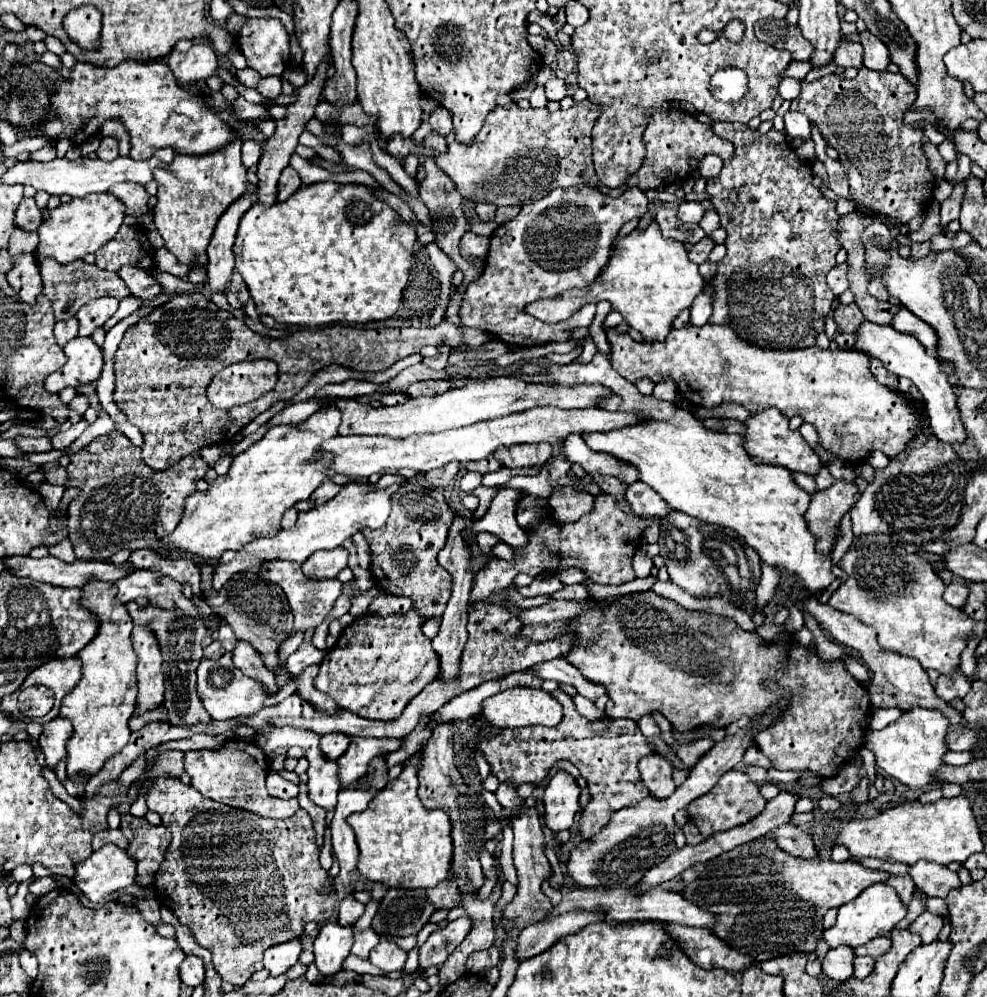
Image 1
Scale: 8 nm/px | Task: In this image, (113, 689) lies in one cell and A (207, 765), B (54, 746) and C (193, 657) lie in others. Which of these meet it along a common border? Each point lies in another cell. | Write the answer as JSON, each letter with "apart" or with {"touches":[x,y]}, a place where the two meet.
{"A":"apart","B":{"touches":[70,732]},"C":{"touches":[129,614]}}

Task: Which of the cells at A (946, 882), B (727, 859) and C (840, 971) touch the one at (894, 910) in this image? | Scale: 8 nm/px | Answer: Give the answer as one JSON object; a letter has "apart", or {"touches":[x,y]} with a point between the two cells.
{"A":"apart","B":{"touches":[861,892]},"C":{"touches":[843,944]}}

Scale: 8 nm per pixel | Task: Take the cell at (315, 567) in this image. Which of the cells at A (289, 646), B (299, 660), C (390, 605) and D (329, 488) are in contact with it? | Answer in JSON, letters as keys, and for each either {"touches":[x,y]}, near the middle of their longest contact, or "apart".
{"A":"apart","B":"apart","C":"apart","D":"apart"}

